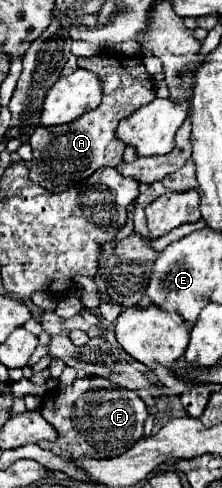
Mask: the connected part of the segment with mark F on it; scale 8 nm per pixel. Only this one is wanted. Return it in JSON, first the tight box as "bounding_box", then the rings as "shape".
{"bounding_box":[39,378,147,460],"shape":[[[77,378],[73,384],[59,384],[57,388],[49,390],[43,396],[43,404],[41,404],[41,414],[43,418],[57,430],[59,438],[55,442],[47,442],[47,444],[39,444],[43,450],[51,450],[53,454],[65,458],[65,460],[73,460],[79,456],[89,456],[89,458],[113,458],[119,456],[123,452],[127,452],[127,448],[131,448],[141,436],[143,436],[143,424],[147,420],[147,406],[145,402],[131,390],[123,390],[123,388],[115,388],[111,380],[105,378]]]}

